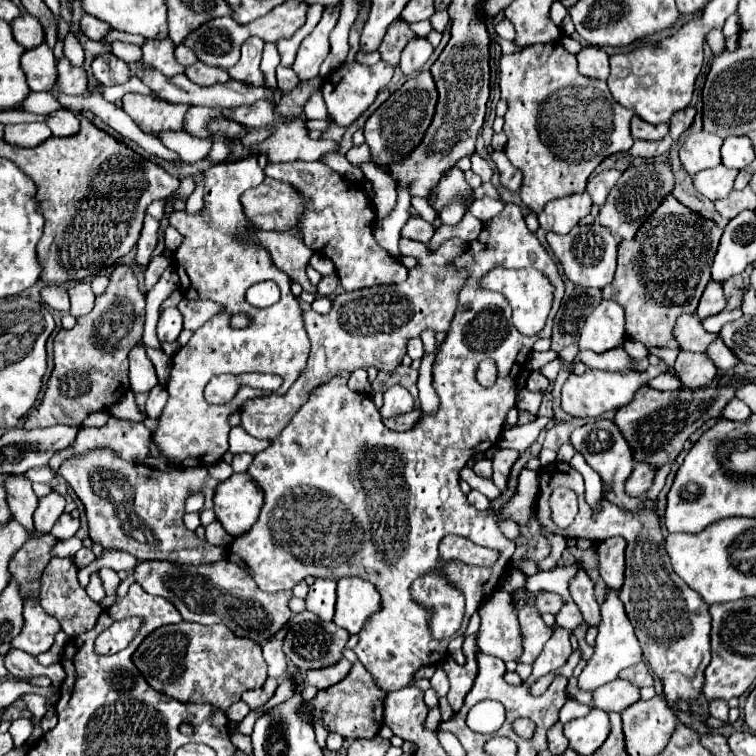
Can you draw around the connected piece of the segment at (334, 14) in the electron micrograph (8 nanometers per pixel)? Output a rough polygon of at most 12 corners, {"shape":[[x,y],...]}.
{"shape":[[340,3],[324,7],[320,23],[300,43],[294,71],[300,81],[318,77],[330,53],[328,35]]}

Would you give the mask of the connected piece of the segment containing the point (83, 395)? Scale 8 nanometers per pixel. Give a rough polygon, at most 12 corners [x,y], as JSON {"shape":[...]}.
{"shape":[[118,265],[94,309],[54,339],[24,429],[80,425],[114,405],[146,297]]}

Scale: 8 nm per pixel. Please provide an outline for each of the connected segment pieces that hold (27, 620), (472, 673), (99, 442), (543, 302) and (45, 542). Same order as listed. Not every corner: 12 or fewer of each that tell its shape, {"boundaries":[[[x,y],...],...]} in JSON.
{"boundaries":[[[38,603],[24,605],[24,629],[12,647],[40,655],[60,623]],[[476,633],[464,641],[464,665],[440,663],[450,679],[448,701],[454,711],[478,675]],[[110,416],[100,429],[82,427],[74,443],[48,465],[56,471],[88,447],[110,447],[142,463],[150,431],[142,423]],[[494,267],[482,287],[500,291],[522,335],[538,335],[554,287],[542,271]],[[30,539],[10,561],[20,597],[40,601],[40,577],[58,539]]]}

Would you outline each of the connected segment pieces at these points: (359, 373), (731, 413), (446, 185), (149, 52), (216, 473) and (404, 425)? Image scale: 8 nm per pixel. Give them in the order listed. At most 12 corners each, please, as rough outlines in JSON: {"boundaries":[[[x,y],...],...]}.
{"boundaries":[[[354,371],[348,387],[357,392],[370,393],[367,371]],[[740,399],[724,407],[722,419],[746,421],[752,411]],[[458,167],[448,169],[428,203],[440,213],[462,199],[468,209],[474,193]],[[146,41],[142,61],[166,77],[183,74],[174,43]],[[226,461],[208,465],[210,477],[220,483],[232,475]],[[422,411],[384,419],[392,431],[410,431],[422,419]]]}

